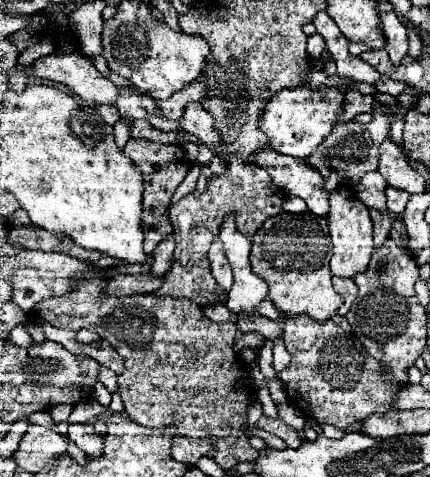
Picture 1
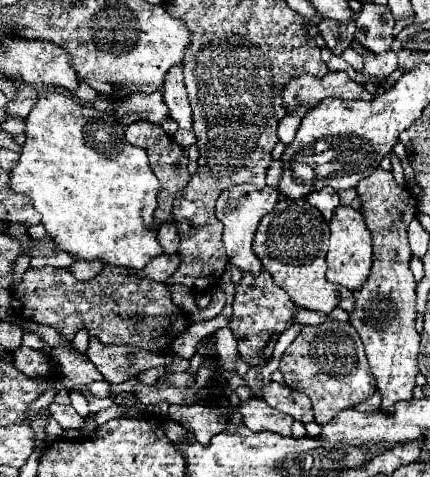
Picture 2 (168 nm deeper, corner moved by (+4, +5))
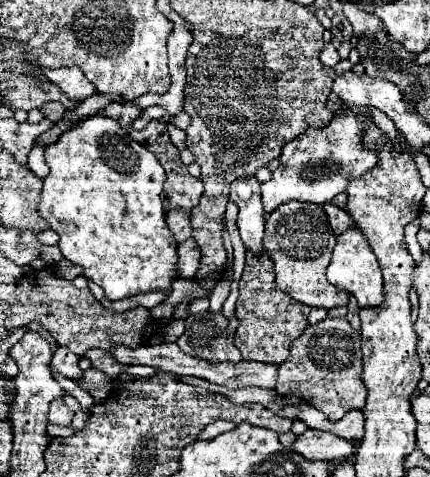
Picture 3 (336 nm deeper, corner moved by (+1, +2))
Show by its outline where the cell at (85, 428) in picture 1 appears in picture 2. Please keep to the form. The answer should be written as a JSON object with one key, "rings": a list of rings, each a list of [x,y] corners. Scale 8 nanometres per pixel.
{"rings":[[[52,402],[52,404],[48,406],[48,410],[50,410],[52,418],[54,418],[64,430],[80,430],[80,426],[84,424],[84,418],[82,418],[70,404],[64,406],[64,404]]]}

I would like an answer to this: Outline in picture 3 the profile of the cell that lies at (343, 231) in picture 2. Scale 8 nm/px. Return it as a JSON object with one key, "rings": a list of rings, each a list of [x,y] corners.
{"rings":[[[357,225],[349,227],[337,237],[333,259],[327,267],[327,279],[341,289],[347,289],[347,293],[351,293],[357,299],[359,307],[375,307],[377,303],[383,301],[383,277],[381,277],[377,257]]]}

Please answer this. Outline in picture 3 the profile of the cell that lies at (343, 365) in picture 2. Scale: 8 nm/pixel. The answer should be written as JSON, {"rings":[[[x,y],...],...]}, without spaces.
{"rings":[[[323,319],[309,325],[303,335],[291,343],[287,361],[279,365],[275,389],[281,395],[297,393],[323,411],[327,419],[339,421],[347,411],[365,407],[367,387],[363,387],[363,379],[359,379],[363,373],[361,363],[361,333],[355,331],[347,319]]]}

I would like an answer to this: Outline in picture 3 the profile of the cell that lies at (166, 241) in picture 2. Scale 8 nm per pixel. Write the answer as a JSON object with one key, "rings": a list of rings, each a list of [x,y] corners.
{"rings":[[[171,209],[167,213],[167,227],[171,229],[177,243],[183,243],[191,237],[191,225],[189,225],[189,213],[183,209]]]}

